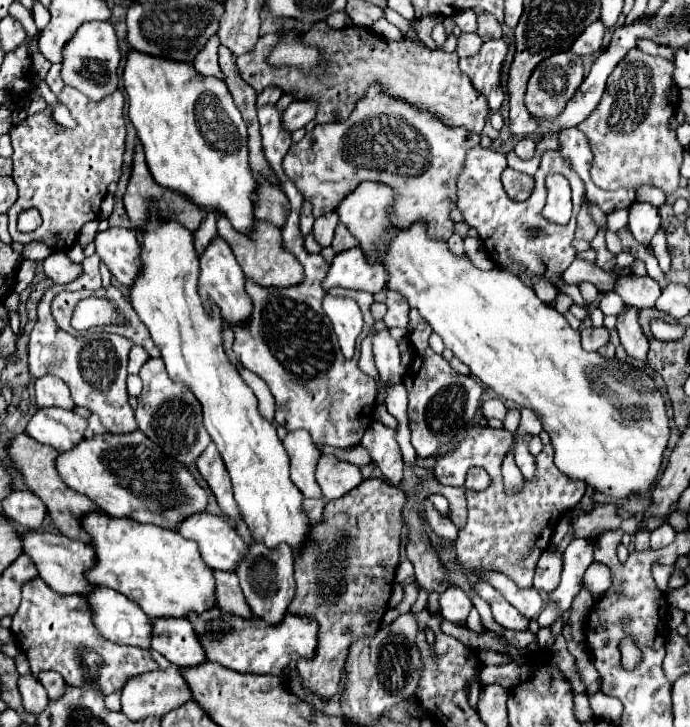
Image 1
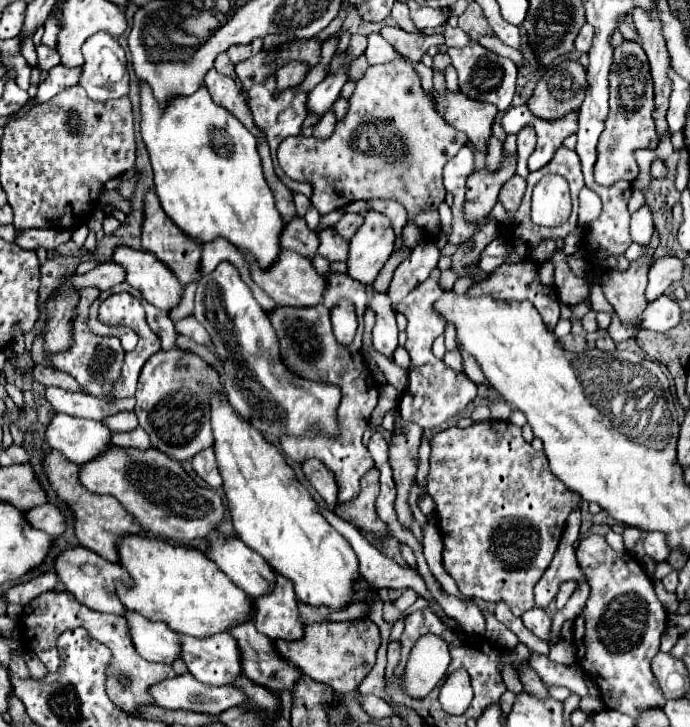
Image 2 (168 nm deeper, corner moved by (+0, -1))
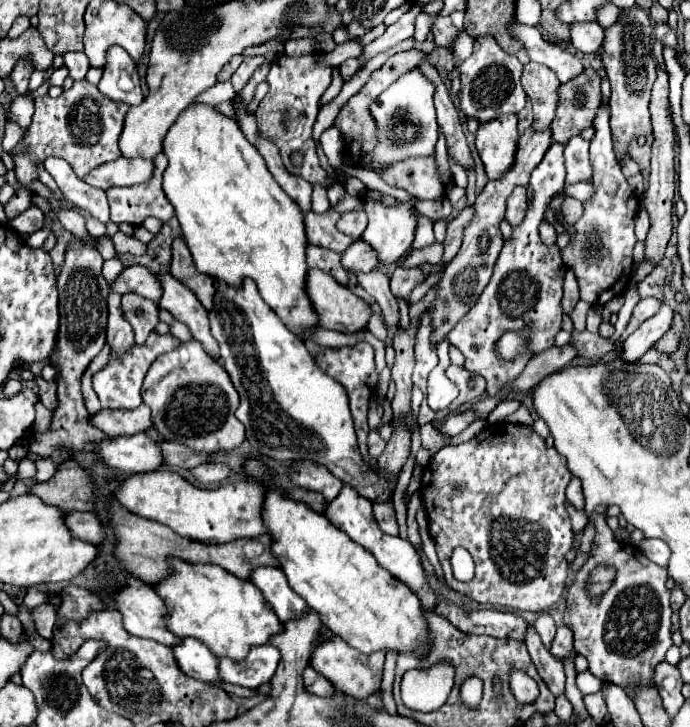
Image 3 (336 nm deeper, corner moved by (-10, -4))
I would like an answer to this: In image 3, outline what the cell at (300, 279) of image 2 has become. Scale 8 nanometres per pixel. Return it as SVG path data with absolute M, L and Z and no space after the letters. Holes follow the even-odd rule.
M309 269L307 295L319 315L319 325L325 329L333 329L333 331L341 331L341 333L357 333L357 331L363 331L369 323L369 317L373 311L371 305L365 303L355 293L351 293L349 287L335 283L335 279L331 279L331 275L327 275L319 269Z

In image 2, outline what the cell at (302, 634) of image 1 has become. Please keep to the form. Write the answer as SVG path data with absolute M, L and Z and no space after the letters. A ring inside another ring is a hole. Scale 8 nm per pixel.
M371 620L353 622L321 622L303 626L303 638L299 640L275 640L277 654L299 668L305 676L329 684L337 694L351 692L361 684L375 664L375 652L381 644L379 628Z

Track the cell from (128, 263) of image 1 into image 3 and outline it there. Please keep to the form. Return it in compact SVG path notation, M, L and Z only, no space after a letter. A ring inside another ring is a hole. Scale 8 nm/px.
M159 275L161 283L163 283L163 297L159 307L167 309L177 321L185 323L193 335L193 339L197 339L205 353L211 355L213 359L219 357L219 345L213 339L213 335L209 333L209 313L203 309L203 305L199 303L199 299L195 297L195 293L191 289L187 289L183 283L179 283L173 275Z

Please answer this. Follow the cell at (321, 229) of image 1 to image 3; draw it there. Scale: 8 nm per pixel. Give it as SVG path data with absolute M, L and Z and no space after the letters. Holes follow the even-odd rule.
M359 239L341 255L341 265L347 271L369 273L379 265L379 257L375 255L373 247L369 247L363 239Z

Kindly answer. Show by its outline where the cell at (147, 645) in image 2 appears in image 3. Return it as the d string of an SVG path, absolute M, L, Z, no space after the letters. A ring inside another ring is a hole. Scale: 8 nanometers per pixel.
M183 639L181 645L173 647L173 653L185 675L191 675L193 679L199 679L203 683L221 681L219 659L211 655L211 651L197 639Z

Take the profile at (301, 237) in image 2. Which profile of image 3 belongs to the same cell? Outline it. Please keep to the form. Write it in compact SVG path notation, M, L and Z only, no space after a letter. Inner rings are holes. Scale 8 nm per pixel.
M315 245L307 247L307 265L311 269L321 269L323 273L329 273L337 283L347 285L349 283L349 273L339 263L341 263L339 253L323 249L323 247L315 247Z

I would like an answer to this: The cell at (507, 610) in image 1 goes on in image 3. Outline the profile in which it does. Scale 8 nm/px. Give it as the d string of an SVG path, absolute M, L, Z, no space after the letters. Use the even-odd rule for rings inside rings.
M533 627L527 629L527 637L525 637L525 645L527 651L531 655L531 661L537 667L537 673L541 675L541 679L545 681L545 685L549 687L549 691L559 697L565 693L565 671L563 671L563 663L559 659L555 659L541 643L539 635L535 633Z

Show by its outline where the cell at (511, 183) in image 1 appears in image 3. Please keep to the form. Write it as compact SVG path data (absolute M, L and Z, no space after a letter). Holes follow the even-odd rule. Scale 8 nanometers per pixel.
M515 187L513 193L507 199L505 217L515 227L515 225L519 225L523 221L525 211L527 211L527 189L525 187Z

